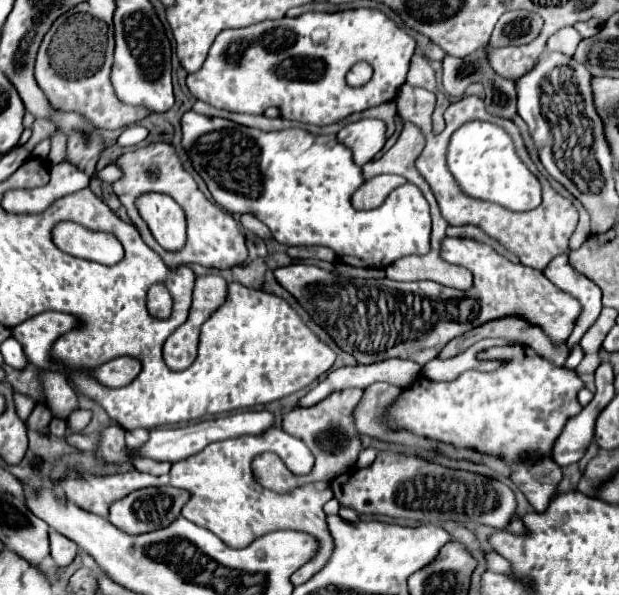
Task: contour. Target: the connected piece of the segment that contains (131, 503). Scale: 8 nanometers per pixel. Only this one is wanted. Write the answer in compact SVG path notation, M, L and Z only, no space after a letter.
M164 485L164 487L146 487L140 491L130 493L128 497L116 501L110 507L110 515L108 519L120 527L126 529L126 533L138 535L138 533L148 533L148 531L156 531L162 527L168 527L172 521L176 521L180 517L180 511L184 507L184 503L190 499L190 493L186 489L178 489L172 485Z

